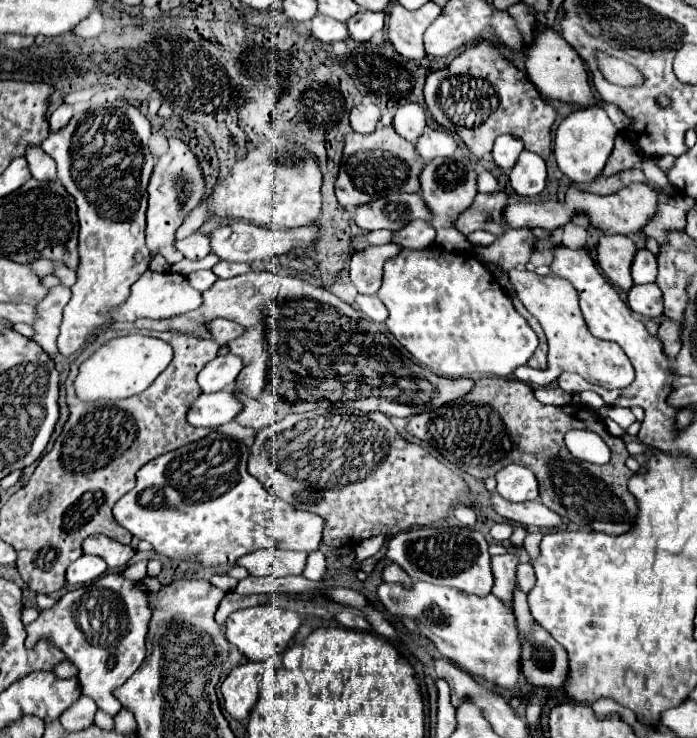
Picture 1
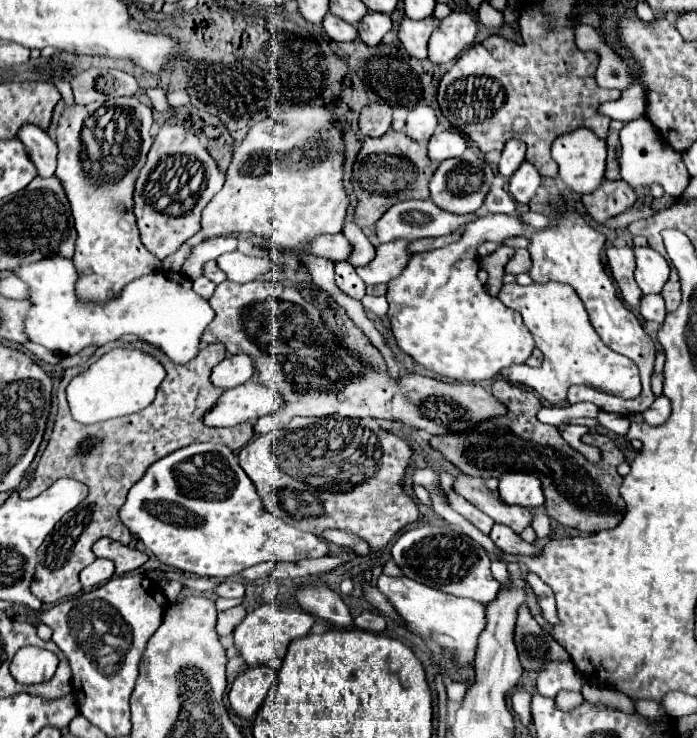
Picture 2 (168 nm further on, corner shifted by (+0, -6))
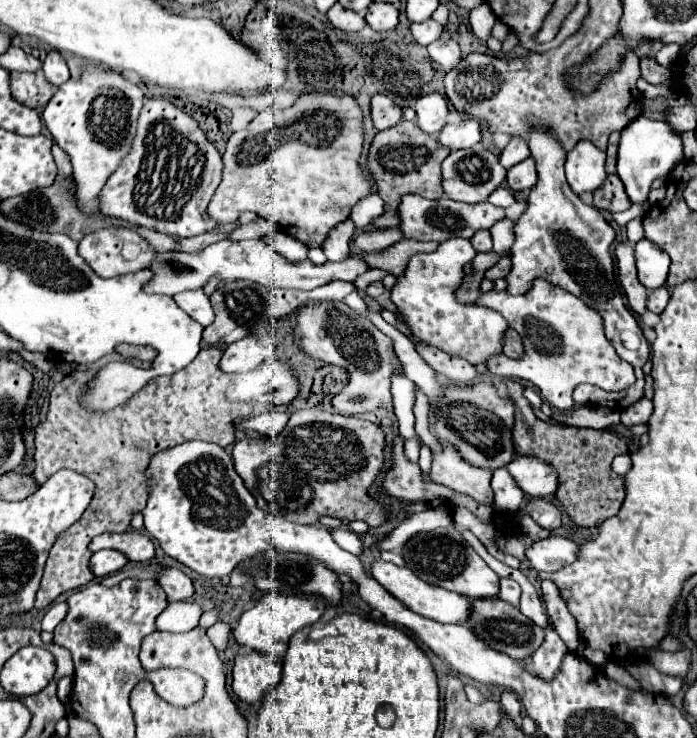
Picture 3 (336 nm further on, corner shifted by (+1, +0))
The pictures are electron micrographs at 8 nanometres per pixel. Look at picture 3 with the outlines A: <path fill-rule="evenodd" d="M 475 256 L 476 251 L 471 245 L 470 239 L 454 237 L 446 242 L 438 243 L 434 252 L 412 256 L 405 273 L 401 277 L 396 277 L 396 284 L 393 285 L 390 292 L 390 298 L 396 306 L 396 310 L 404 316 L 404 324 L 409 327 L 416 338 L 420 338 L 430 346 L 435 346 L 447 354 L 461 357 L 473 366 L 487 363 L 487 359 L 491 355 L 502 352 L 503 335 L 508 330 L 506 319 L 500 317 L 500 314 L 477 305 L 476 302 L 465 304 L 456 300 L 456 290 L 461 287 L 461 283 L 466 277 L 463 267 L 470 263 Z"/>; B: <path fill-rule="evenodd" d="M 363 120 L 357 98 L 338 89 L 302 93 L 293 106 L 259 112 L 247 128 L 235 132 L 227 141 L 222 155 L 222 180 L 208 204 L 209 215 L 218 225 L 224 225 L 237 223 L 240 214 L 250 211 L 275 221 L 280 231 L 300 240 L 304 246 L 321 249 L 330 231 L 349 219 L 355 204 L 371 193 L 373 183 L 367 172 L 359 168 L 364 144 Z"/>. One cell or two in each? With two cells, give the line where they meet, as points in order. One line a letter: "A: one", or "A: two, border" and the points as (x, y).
A: one
B: one

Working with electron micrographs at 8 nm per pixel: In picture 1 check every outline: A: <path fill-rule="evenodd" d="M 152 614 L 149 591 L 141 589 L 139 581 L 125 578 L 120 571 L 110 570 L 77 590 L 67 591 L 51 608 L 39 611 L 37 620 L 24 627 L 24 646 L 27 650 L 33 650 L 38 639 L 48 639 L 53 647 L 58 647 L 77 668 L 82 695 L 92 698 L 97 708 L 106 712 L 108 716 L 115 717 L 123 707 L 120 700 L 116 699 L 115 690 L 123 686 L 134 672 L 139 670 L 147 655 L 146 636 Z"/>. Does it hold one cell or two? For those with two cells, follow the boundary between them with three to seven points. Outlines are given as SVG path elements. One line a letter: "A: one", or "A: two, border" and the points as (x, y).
A: one

